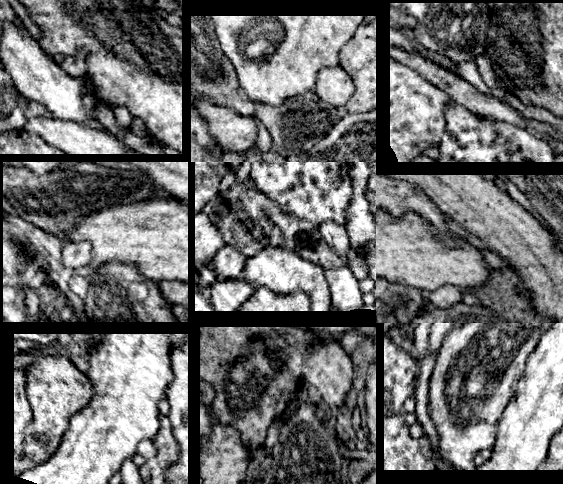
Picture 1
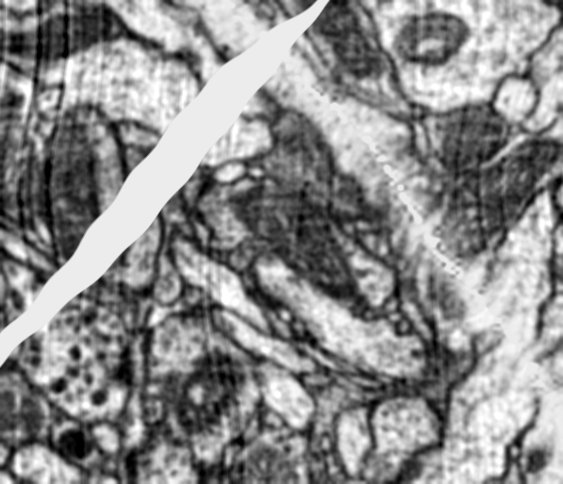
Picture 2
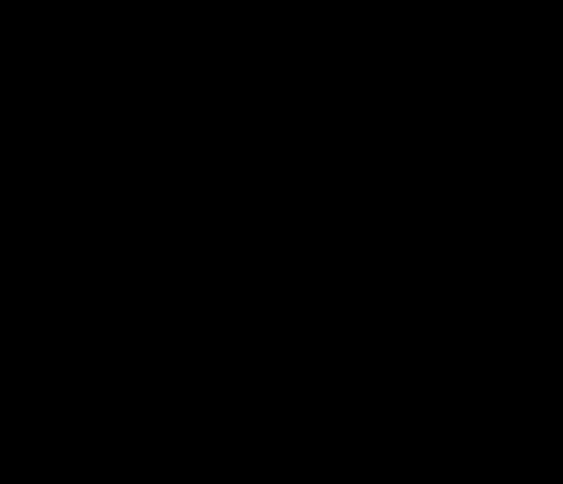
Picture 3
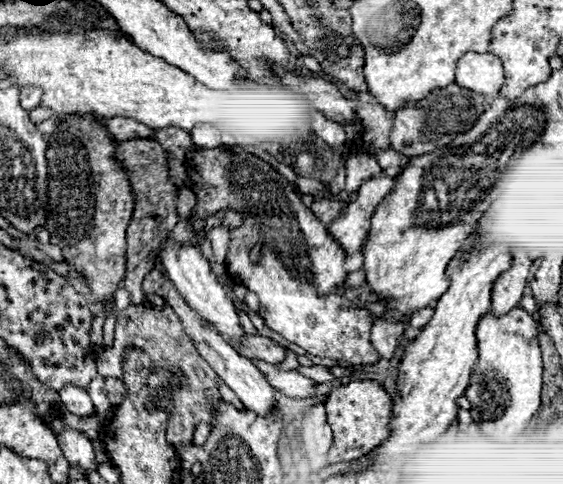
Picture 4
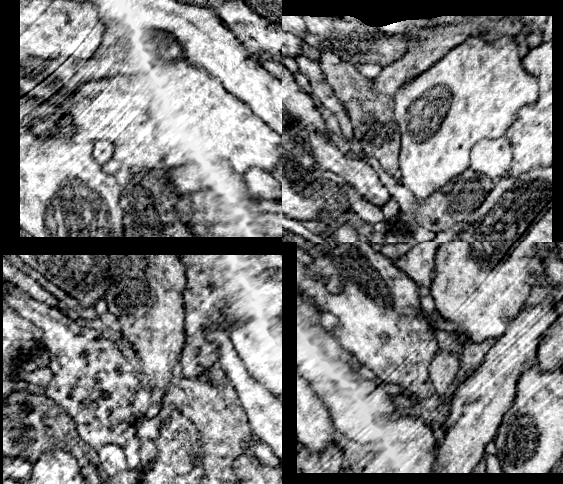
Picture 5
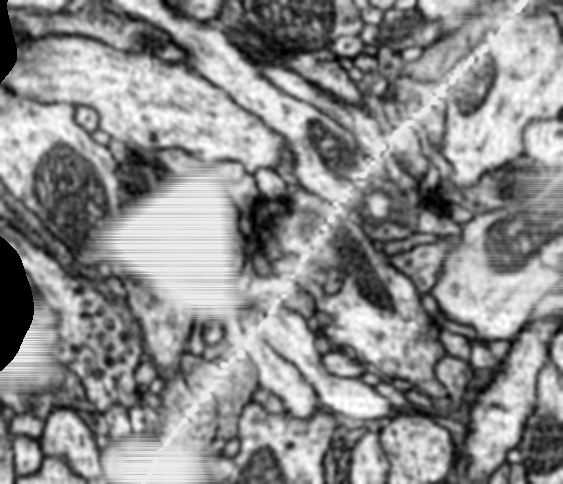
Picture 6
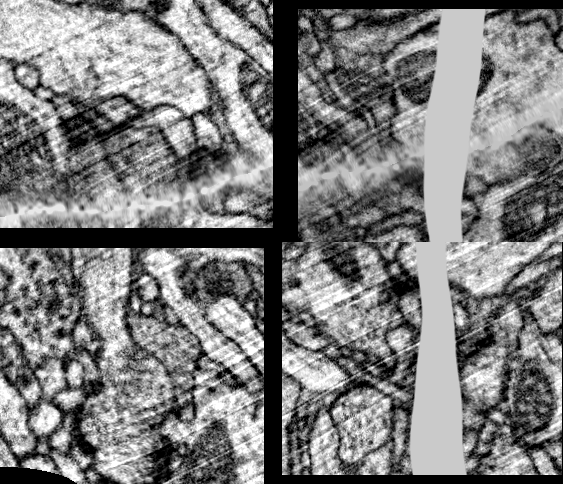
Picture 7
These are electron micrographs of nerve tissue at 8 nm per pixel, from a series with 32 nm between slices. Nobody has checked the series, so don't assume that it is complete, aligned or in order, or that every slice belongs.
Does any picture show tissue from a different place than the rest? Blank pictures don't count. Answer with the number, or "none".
none

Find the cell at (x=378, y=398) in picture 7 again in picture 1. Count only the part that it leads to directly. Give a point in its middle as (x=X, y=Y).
(x=56, y=387)

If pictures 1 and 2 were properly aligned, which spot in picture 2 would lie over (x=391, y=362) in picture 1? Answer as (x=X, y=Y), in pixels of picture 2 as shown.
(x=364, y=267)

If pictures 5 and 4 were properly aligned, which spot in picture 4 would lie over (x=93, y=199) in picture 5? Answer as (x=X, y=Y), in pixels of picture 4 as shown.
(x=21, y=152)

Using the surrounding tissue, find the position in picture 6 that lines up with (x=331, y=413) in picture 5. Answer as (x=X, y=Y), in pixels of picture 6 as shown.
(x=318, y=388)

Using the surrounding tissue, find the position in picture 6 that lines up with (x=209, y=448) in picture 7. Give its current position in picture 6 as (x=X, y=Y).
(x=255, y=478)

